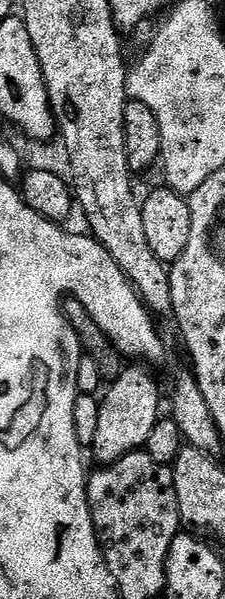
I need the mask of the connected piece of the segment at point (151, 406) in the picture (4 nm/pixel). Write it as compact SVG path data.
M124 368L122 375L106 386L99 406L101 416L97 419L97 439L93 446L100 466L112 465L125 455L142 450L146 446L153 427L160 421L159 385L146 373L146 368Z

